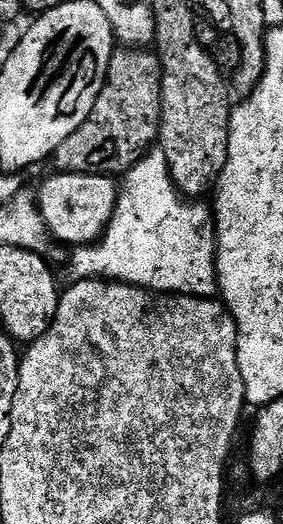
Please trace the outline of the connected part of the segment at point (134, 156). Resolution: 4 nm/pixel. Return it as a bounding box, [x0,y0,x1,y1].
[55,47,161,176]

